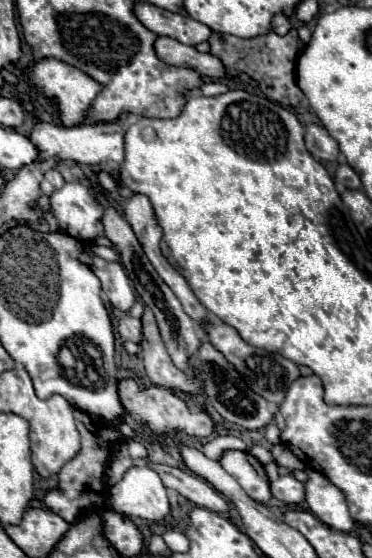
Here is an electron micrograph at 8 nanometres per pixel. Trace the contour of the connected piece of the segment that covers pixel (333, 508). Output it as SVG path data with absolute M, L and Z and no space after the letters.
M306 468L306 472L310 474L310 480L306 482L306 502L310 512L332 530L352 532L354 520L350 518L342 490L330 484L322 474L312 472L310 468Z

